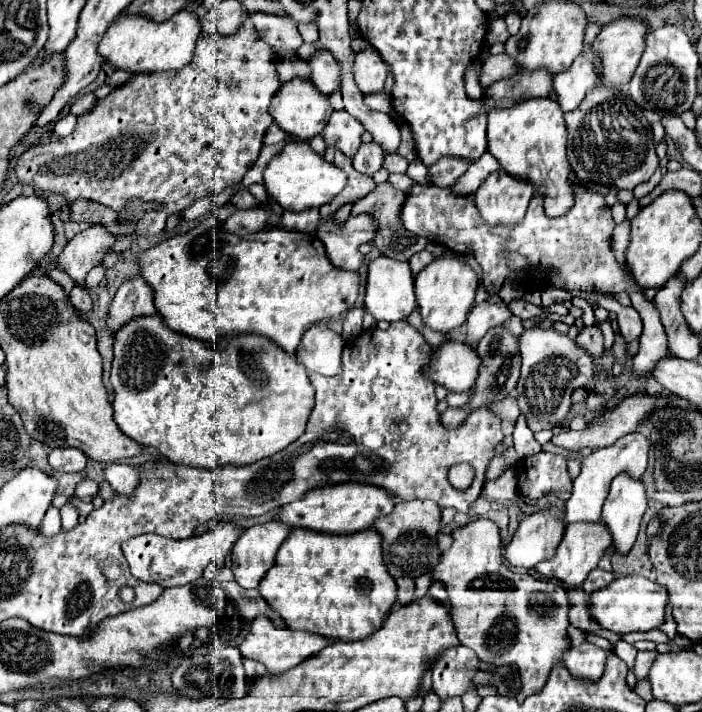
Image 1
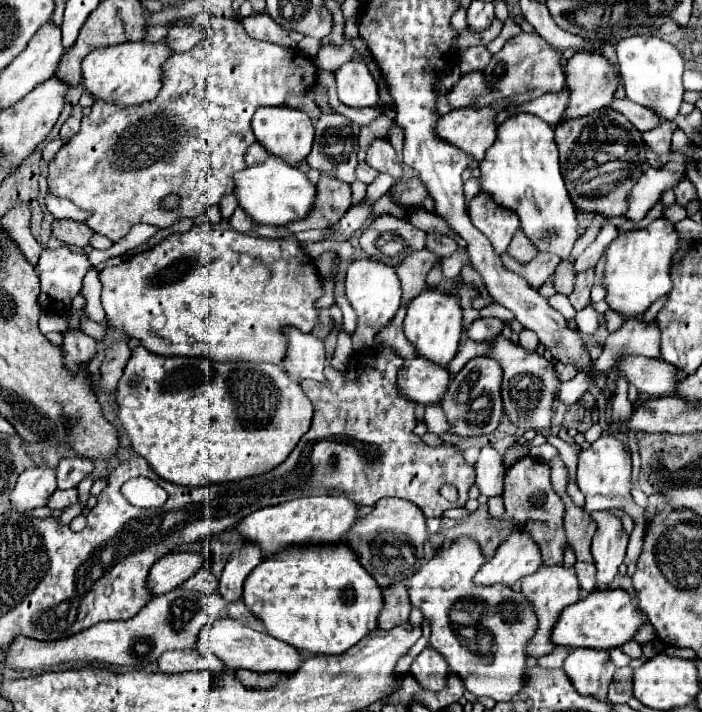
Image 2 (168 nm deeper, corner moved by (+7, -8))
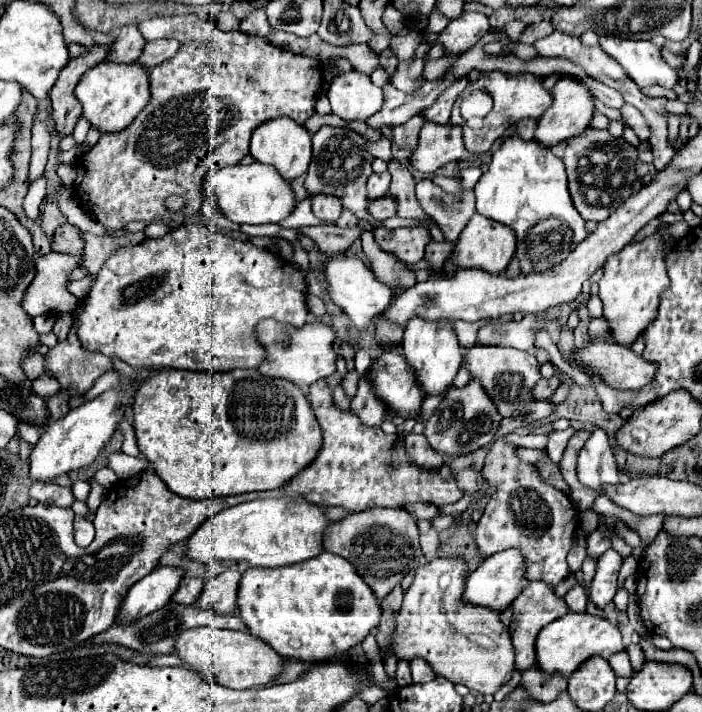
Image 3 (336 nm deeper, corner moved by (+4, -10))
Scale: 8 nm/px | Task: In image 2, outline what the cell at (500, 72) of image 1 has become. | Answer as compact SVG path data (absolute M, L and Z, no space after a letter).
M469 72L463 74L461 80L453 86L453 90L447 94L451 108L467 108L473 98L489 94L489 86L485 86L485 78L481 78L481 72Z

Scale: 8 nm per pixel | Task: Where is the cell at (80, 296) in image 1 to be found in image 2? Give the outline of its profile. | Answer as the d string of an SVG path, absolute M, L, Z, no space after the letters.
M79 330L65 332L61 348L65 352L65 368L71 374L77 374L81 366L87 366L97 356L95 340Z

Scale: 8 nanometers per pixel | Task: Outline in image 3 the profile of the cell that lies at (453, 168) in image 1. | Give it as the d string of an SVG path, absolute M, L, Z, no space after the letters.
M382 196L380 200L372 200L370 206L368 206L368 214L374 218L374 220L386 220L386 218L392 218L396 216L396 198L392 196Z

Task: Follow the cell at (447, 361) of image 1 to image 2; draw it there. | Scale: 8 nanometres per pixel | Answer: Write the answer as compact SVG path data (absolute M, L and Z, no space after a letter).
M425 358L405 360L403 368L397 374L399 392L415 402L415 404L437 404L441 394L445 394L445 386L449 384L447 368L433 366L433 362L425 362Z

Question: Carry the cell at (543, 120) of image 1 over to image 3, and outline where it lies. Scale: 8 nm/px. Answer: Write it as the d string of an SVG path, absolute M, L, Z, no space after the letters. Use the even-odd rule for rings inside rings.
M510 136L504 140L498 152L494 152L488 172L480 176L476 188L476 210L500 224L508 224L516 230L522 272L542 272L562 262L572 248L586 238L584 220L578 216L572 198L568 196L564 162L550 152L548 146L538 140L520 140ZM552 220L552 228L534 228L540 222Z

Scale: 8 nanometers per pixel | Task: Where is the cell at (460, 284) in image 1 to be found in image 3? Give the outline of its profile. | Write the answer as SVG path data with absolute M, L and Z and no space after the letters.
M416 316L414 320L410 320L406 324L402 348L404 348L404 358L408 360L408 364L416 372L416 378L428 396L444 392L448 386L452 386L454 376L462 364L462 348L458 344L452 320L430 322L430 320Z

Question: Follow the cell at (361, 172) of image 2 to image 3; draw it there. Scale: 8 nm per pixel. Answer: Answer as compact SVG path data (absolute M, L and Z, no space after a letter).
M382 172L382 174L372 174L368 178L368 198L380 198L384 194L388 194L388 186L390 186L390 174Z

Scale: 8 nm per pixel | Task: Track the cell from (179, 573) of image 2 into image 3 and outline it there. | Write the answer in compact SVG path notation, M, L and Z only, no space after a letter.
M160 566L142 580L138 580L126 594L118 622L126 624L132 620L138 620L160 606L164 606L172 594L178 590L180 580L184 578L184 570L176 566Z

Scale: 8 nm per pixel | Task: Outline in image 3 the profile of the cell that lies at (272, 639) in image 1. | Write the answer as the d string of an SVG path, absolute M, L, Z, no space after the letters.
M210 626L182 632L176 642L176 654L188 664L188 668L200 672L206 680L234 690L246 690L268 684L282 672L286 662L280 654L276 654L270 644L264 644L250 632L220 630Z

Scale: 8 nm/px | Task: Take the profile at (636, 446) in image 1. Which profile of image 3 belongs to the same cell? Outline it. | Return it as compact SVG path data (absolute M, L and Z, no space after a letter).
M598 428L578 454L578 480L598 492L608 484L620 484L620 470L610 444L610 436Z

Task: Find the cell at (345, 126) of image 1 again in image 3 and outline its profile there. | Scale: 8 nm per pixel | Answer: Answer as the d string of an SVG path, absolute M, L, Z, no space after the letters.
M322 126L312 136L312 164L306 174L306 190L310 194L334 194L342 198L344 208L354 212L360 220L368 216L366 180L372 174L372 156L364 148L364 138L350 128Z

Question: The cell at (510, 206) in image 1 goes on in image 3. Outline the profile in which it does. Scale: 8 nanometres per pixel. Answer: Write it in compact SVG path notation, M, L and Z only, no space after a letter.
M478 212L472 216L472 220L462 230L460 238L454 246L454 262L458 268L482 268L492 274L500 274L506 270L508 262L512 260L516 250L516 232L512 228L504 228L504 224L496 224L496 220L488 220L486 216L480 216Z

